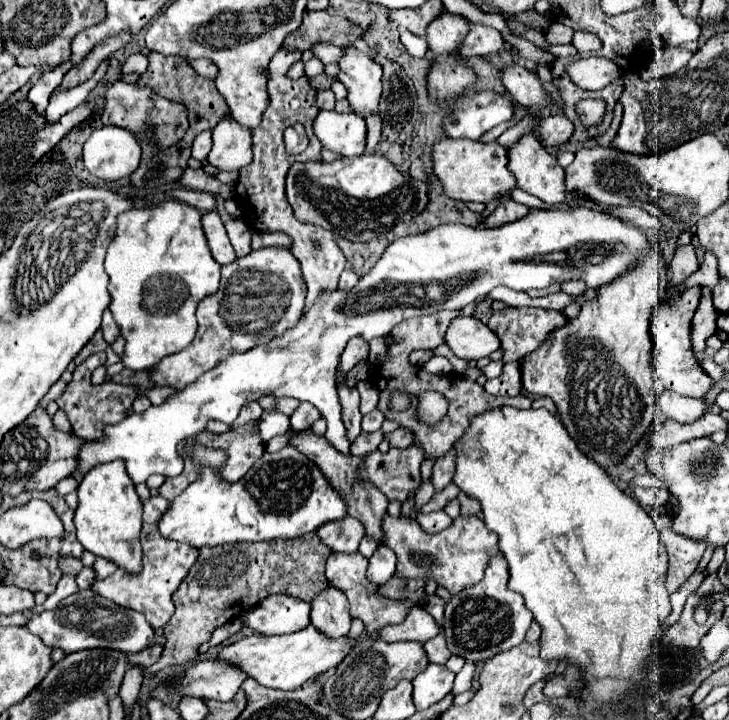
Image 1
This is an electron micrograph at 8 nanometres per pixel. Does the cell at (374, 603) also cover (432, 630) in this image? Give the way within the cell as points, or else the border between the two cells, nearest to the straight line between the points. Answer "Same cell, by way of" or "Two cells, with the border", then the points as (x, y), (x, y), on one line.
Two cells, with the border (373, 634), (378, 628), (401, 624), (407, 617), (407, 614), (409, 614), (409, 608), (414, 605)

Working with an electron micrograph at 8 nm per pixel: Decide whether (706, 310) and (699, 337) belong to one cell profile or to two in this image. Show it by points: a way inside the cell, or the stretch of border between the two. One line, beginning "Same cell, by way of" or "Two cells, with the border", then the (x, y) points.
Same cell, by way of (704, 328)

